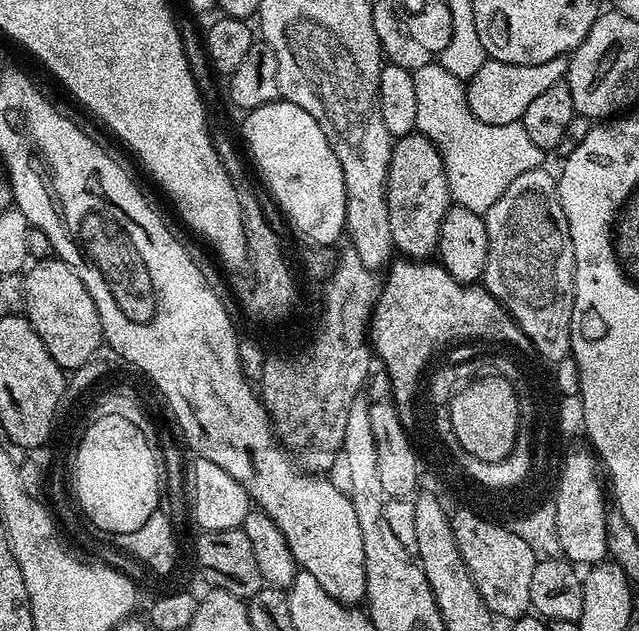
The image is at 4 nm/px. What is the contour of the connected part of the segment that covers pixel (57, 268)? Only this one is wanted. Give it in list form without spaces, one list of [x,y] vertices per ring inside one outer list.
[[[55,257],[33,262],[23,272],[22,278],[23,314],[30,321],[30,325],[34,325],[38,337],[42,337],[42,345],[46,345],[50,357],[54,357],[54,361],[58,361],[58,365],[68,373],[86,365],[104,343],[100,314],[90,293],[86,293],[86,285],[78,281],[74,269],[70,269]]]

